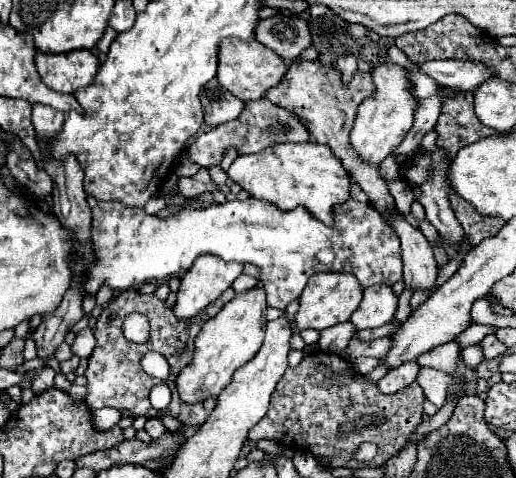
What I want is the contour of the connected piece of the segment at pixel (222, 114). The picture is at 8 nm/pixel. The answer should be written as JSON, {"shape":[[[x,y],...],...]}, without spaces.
{"shape":[[[213,79],[209,81],[209,85],[205,85],[205,89],[201,89],[201,105],[205,123],[217,127],[225,121],[233,121],[233,117],[241,113],[245,103],[233,97],[227,89],[221,89],[221,85],[217,85],[217,79]]]}

